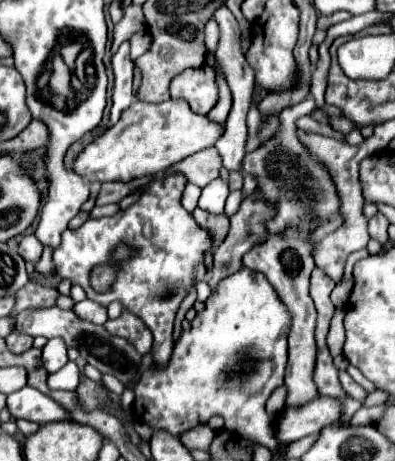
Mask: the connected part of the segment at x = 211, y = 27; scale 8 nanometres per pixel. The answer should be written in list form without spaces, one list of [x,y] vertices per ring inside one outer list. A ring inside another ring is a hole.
[[[213,19],[204,26],[204,42],[208,51],[215,52],[218,46],[218,25]]]

